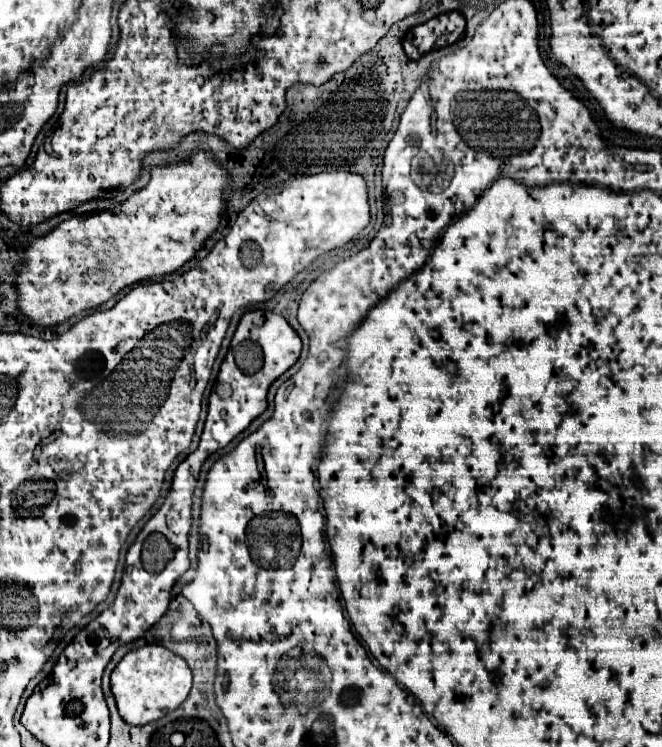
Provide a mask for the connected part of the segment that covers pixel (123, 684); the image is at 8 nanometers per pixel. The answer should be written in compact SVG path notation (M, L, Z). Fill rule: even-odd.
M143 646L131 650L111 672L111 690L121 718L131 726L145 726L175 710L191 690L191 668L187 662L163 646Z

